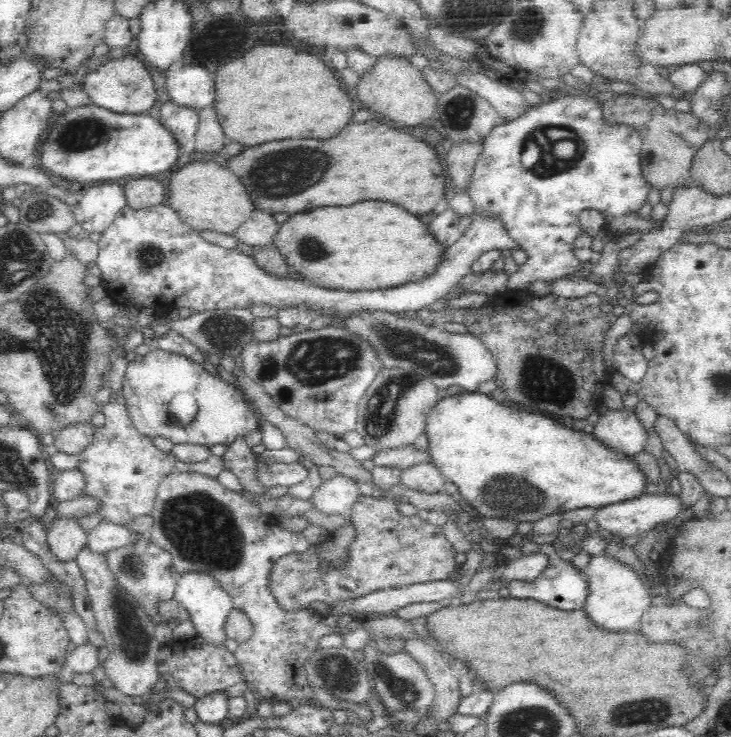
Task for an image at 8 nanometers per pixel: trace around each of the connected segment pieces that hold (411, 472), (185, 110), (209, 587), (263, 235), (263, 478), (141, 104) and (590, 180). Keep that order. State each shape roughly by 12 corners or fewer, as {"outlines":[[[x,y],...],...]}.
{"outlines":[[[430,463],[404,469],[403,486],[428,494],[443,491],[446,481]],[[176,102],[160,107],[158,120],[180,147],[195,136],[198,110]],[[180,574],[174,600],[198,640],[224,645],[233,604],[214,574]],[[255,208],[232,235],[250,246],[274,241],[281,225],[270,212]],[[259,460],[258,481],[292,487],[306,480],[301,463],[270,464]],[[134,47],[88,68],[83,92],[97,107],[142,114],[160,104]],[[588,91],[496,124],[468,191],[568,279],[578,213],[637,211],[641,134]]]}

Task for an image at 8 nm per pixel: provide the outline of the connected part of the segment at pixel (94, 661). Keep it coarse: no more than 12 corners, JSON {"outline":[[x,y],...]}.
{"outline":[[88,639],[67,653],[60,684],[90,675],[99,666],[99,648]]}

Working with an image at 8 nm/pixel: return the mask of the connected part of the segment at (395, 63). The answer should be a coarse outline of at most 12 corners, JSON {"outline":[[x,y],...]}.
{"outline":[[376,57],[352,95],[396,126],[434,122],[437,93],[410,58]]}

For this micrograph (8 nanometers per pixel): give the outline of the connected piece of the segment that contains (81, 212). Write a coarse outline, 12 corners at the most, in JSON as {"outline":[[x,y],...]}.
{"outline":[[104,181],[78,196],[74,219],[102,234],[126,206],[123,181]]}

